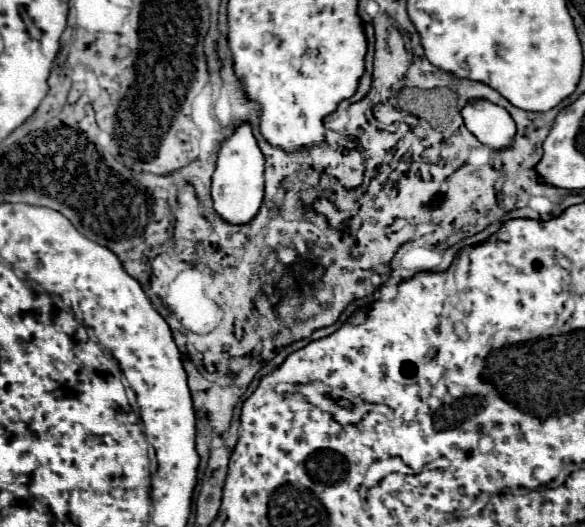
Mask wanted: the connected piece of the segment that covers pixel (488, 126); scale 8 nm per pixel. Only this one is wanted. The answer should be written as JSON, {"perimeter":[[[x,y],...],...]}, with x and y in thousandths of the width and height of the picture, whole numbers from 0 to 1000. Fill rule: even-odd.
{"perimeter":[[[834,190],[800,194],[790,209],[797,243],[834,281],[862,285],[882,258],[882,231],[858,205]]]}

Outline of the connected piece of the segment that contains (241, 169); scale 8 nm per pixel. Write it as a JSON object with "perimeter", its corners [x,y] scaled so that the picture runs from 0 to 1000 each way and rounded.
{"perimeter":[[[410,235],[403,250],[386,266],[376,281],[369,326],[362,334],[362,383],[366,402],[397,429],[424,425],[438,414],[451,372],[451,296],[438,273],[431,243],[424,235]]]}

